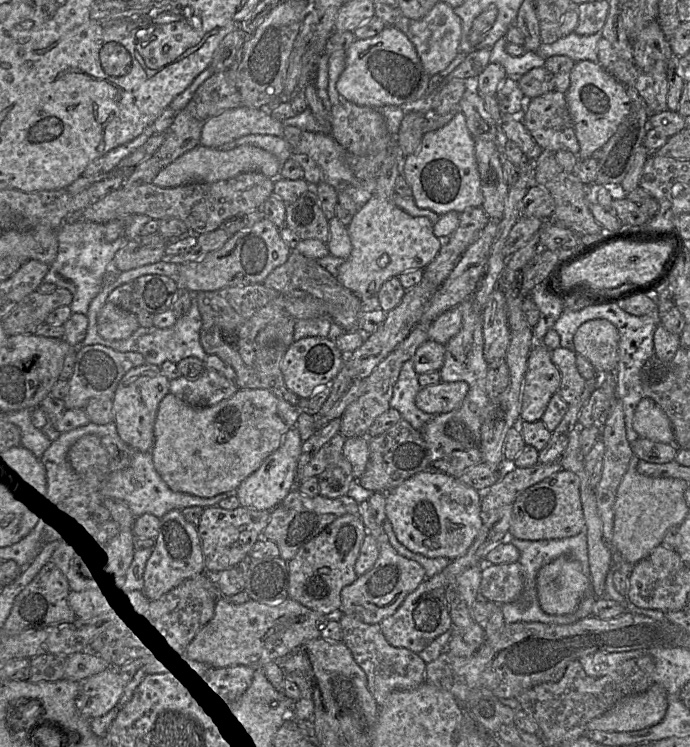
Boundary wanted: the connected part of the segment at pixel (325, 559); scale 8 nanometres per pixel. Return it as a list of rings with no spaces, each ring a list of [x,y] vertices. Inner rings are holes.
[[[345,514],[326,526],[288,561],[288,597],[333,618],[340,612],[342,589],[358,578],[355,563],[366,535],[367,530],[361,518],[351,514]]]

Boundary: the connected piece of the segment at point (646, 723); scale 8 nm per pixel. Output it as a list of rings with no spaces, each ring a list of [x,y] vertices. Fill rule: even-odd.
[[[655,683],[646,692],[628,696],[603,715],[592,719],[587,725],[587,731],[642,730],[661,722],[667,707],[667,692],[663,686]]]

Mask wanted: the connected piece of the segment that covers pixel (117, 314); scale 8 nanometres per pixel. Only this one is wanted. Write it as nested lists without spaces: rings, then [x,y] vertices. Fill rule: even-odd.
[[[107,302],[97,317],[98,334],[110,341],[129,338],[138,328],[136,315]]]

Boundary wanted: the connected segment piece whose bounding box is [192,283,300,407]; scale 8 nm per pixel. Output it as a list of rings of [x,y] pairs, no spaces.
[[[263,283],[192,294],[201,316],[201,346],[207,355],[219,357],[234,369],[238,389],[266,389],[297,407],[300,398],[287,389],[281,372],[281,361],[288,347],[283,344],[260,346],[256,342],[258,332],[267,325],[287,324],[293,319],[283,309],[282,295]]]

